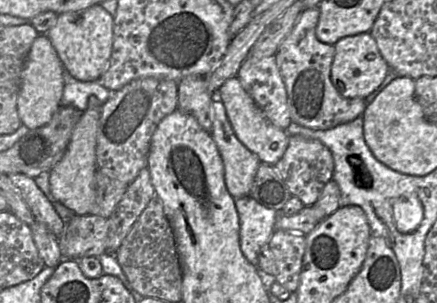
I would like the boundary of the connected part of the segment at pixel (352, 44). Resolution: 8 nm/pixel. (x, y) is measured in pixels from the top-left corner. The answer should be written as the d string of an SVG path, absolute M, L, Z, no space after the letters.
M363 32L339 39L335 44L331 65L331 81L345 98L366 99L383 82L389 72L389 65L382 57L375 39L370 32Z

